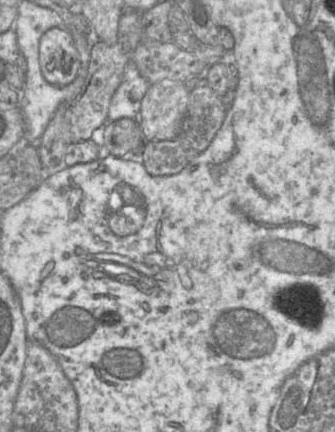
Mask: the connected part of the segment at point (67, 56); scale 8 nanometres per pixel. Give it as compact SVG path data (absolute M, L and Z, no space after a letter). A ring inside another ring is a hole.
M54 27L41 36L39 64L48 83L65 86L73 82L81 62L72 34L66 28Z

